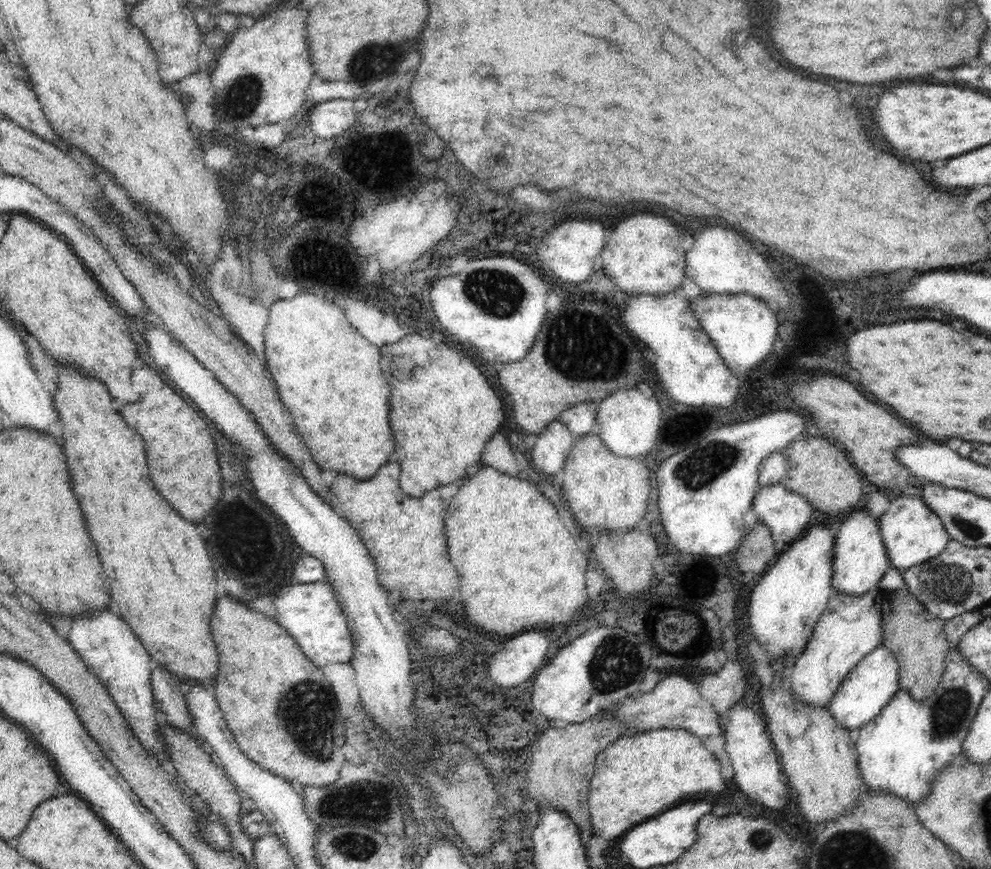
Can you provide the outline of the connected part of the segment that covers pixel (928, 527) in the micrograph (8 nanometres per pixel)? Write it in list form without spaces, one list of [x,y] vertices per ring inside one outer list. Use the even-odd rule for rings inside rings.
[[[902,496],[890,501],[888,510],[879,518],[879,531],[891,567],[902,571],[935,558],[951,539],[942,520],[924,504],[921,496]]]

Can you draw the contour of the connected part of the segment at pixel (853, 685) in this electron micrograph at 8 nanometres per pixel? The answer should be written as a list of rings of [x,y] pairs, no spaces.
[[[880,644],[870,654],[850,670],[848,676],[842,680],[840,688],[836,690],[834,698],[830,700],[829,710],[836,722],[846,729],[862,728],[870,722],[892,700],[892,696],[898,692],[898,661],[894,653]]]

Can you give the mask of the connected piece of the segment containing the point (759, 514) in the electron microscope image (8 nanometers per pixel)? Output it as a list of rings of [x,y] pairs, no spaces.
[[[780,483],[772,486],[762,486],[754,497],[750,510],[756,512],[757,522],[770,529],[771,537],[775,542],[784,542],[786,546],[791,545],[806,532],[810,524],[814,522],[813,506],[799,494],[786,490]]]

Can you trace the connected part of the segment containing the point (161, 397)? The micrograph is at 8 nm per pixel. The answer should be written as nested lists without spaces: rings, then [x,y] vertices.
[[[140,363],[132,370],[134,390],[139,394],[135,404],[122,406],[120,414],[134,428],[144,444],[150,462],[152,482],[168,504],[192,524],[204,522],[222,496],[219,450],[214,446],[212,432],[198,408],[188,406],[174,389],[147,365]]]

